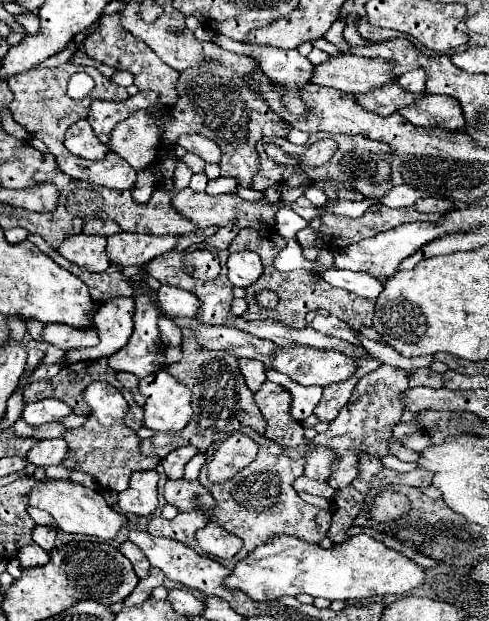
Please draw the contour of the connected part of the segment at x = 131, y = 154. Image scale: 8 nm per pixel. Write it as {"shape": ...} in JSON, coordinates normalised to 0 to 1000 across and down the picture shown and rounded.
{"shape":[[[280,177],[274,185],[241,198],[225,214],[225,243],[254,253],[274,272],[307,266],[323,253],[327,217],[311,188],[299,177]]]}

